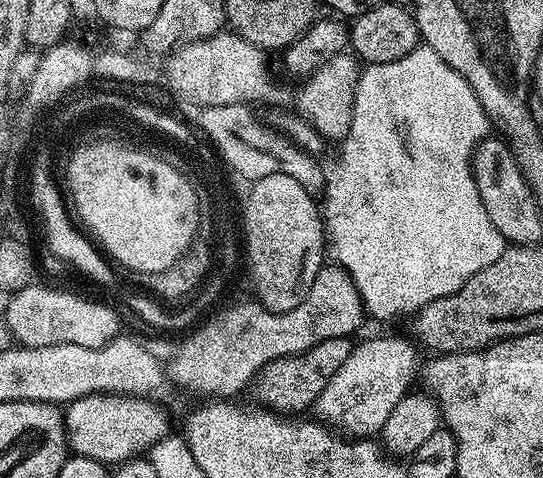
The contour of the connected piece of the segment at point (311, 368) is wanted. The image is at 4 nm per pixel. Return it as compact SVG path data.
M333 338L308 348L308 352L303 354L293 354L284 356L280 360L272 360L272 364L264 367L256 379L257 401L275 412L306 412L309 406L311 409L317 403L320 392L324 392L332 376L336 376L340 364L348 360L351 349L350 338Z

